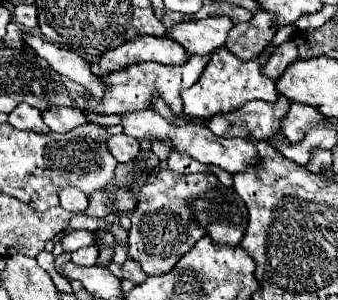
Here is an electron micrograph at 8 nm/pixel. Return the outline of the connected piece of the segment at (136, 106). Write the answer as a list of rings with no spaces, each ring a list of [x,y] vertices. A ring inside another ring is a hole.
[[[190,55],[190,59],[180,65],[180,67],[172,67],[172,65],[160,65],[160,63],[140,63],[140,65],[130,65],[122,71],[116,71],[116,73],[110,73],[110,75],[104,75],[104,77],[98,77],[98,81],[102,81],[106,85],[106,91],[102,95],[102,99],[96,99],[88,89],[84,89],[82,85],[62,77],[64,81],[64,87],[68,89],[70,97],[76,101],[78,97],[84,99],[86,103],[86,109],[92,111],[92,113],[100,113],[100,115],[108,115],[108,113],[132,113],[132,111],[144,111],[150,107],[150,97],[152,95],[160,95],[164,97],[164,101],[172,107],[172,111],[176,113],[182,113],[182,101],[180,101],[180,93],[184,89],[188,89],[198,77],[200,73],[204,71],[204,65],[208,63],[208,57],[196,57],[196,55]]]

